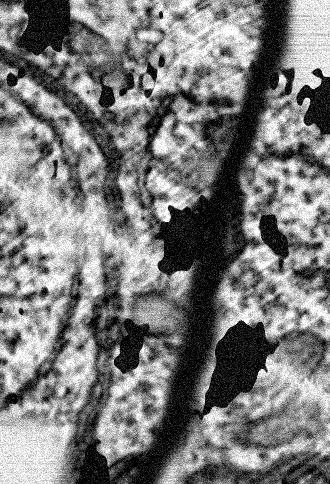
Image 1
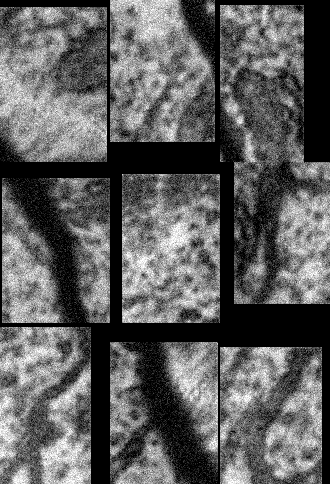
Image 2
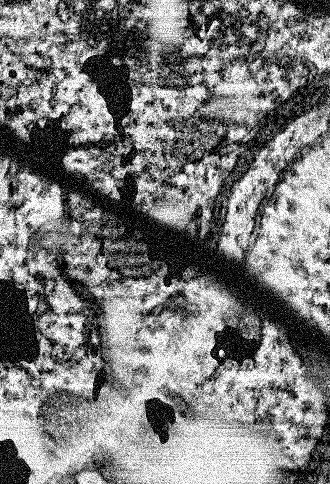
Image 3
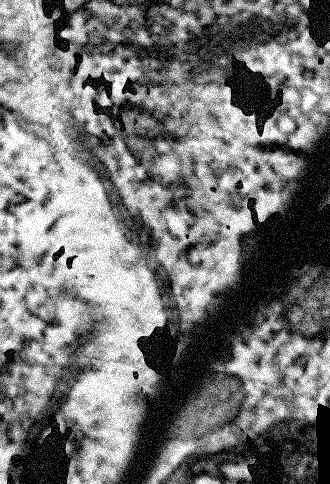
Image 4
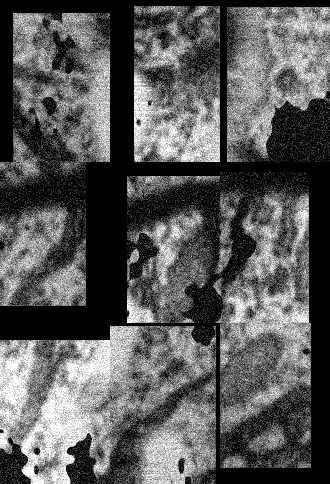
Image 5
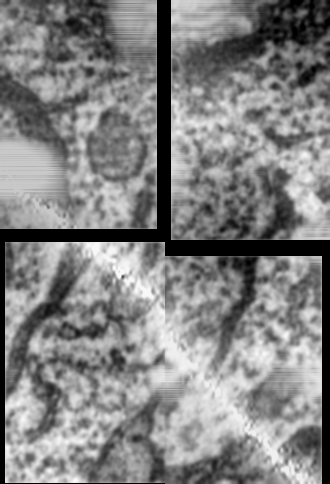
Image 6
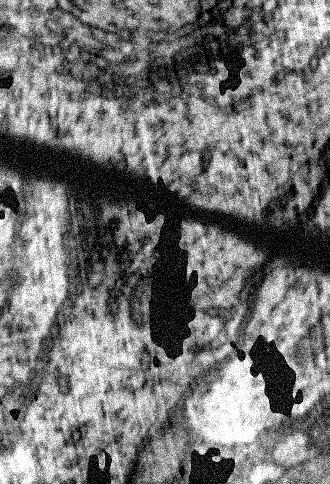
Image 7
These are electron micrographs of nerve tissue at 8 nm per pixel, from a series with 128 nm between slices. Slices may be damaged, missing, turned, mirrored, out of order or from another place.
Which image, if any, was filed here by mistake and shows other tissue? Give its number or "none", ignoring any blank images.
none

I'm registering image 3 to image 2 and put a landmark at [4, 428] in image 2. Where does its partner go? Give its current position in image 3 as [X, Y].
[46, 107]

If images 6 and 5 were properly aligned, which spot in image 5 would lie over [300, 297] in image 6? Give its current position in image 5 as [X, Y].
[290, 265]

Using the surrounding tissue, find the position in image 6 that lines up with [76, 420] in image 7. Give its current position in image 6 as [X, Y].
[50, 415]

